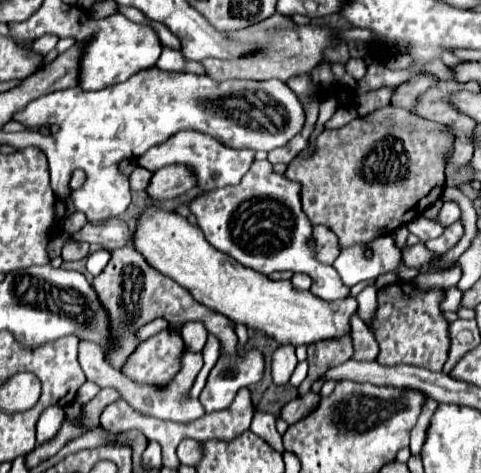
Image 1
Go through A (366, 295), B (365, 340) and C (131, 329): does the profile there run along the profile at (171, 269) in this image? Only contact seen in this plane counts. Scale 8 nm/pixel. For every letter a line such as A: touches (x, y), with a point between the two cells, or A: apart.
A: touches (356, 303)
B: touches (349, 320)
C: touches (156, 269)

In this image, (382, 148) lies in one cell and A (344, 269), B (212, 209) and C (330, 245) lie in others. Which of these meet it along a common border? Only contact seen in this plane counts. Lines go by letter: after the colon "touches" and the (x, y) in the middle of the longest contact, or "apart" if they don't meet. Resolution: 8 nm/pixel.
A: touches (367, 241)
B: touches (299, 197)
C: touches (332, 231)

